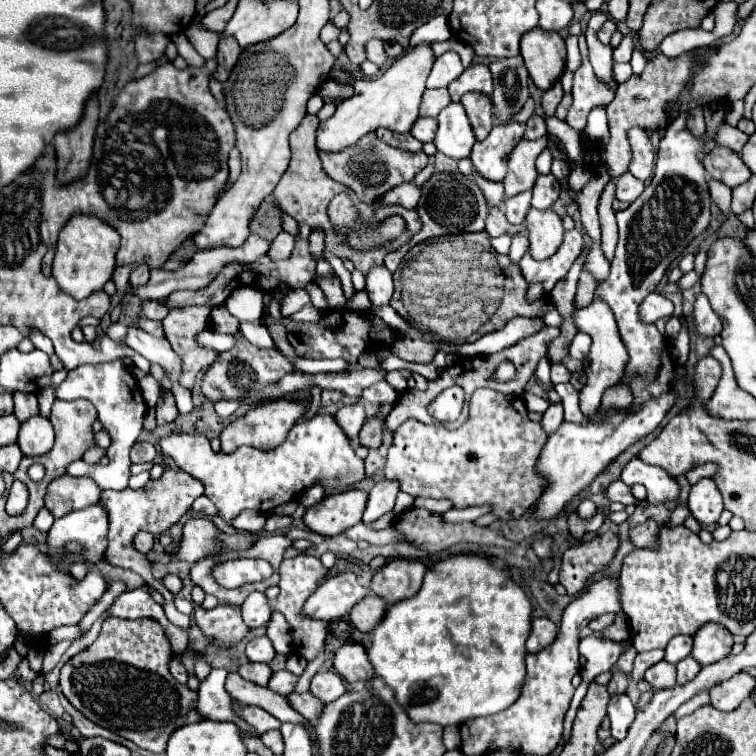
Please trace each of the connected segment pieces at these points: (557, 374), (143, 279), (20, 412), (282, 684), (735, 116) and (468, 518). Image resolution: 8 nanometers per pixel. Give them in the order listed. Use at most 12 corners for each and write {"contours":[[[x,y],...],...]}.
{"contours":[[[563,364],[551,366],[551,382],[569,382],[571,372]],[[139,264],[129,276],[131,288],[147,284],[149,266]],[[15,392],[13,414],[19,422],[39,414],[35,394]],[[287,670],[275,672],[269,688],[281,696],[291,694],[297,676]],[[743,100],[733,102],[725,122],[737,126],[743,114]],[[487,506],[451,508],[445,512],[447,522],[473,522],[491,512]]]}

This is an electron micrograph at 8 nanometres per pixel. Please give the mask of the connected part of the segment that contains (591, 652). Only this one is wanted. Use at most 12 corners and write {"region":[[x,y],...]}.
{"region":[[587,636],[579,644],[587,664],[571,704],[579,706],[589,682],[611,670],[627,642]]}

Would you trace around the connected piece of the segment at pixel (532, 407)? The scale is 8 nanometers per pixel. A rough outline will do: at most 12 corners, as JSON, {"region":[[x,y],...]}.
{"region":[[528,392],[521,398],[528,411],[544,413],[548,400]]}

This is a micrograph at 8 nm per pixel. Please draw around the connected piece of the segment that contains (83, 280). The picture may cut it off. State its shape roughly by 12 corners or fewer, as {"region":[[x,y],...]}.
{"region":[[91,214],[67,220],[53,278],[75,300],[113,276],[119,234]]}

